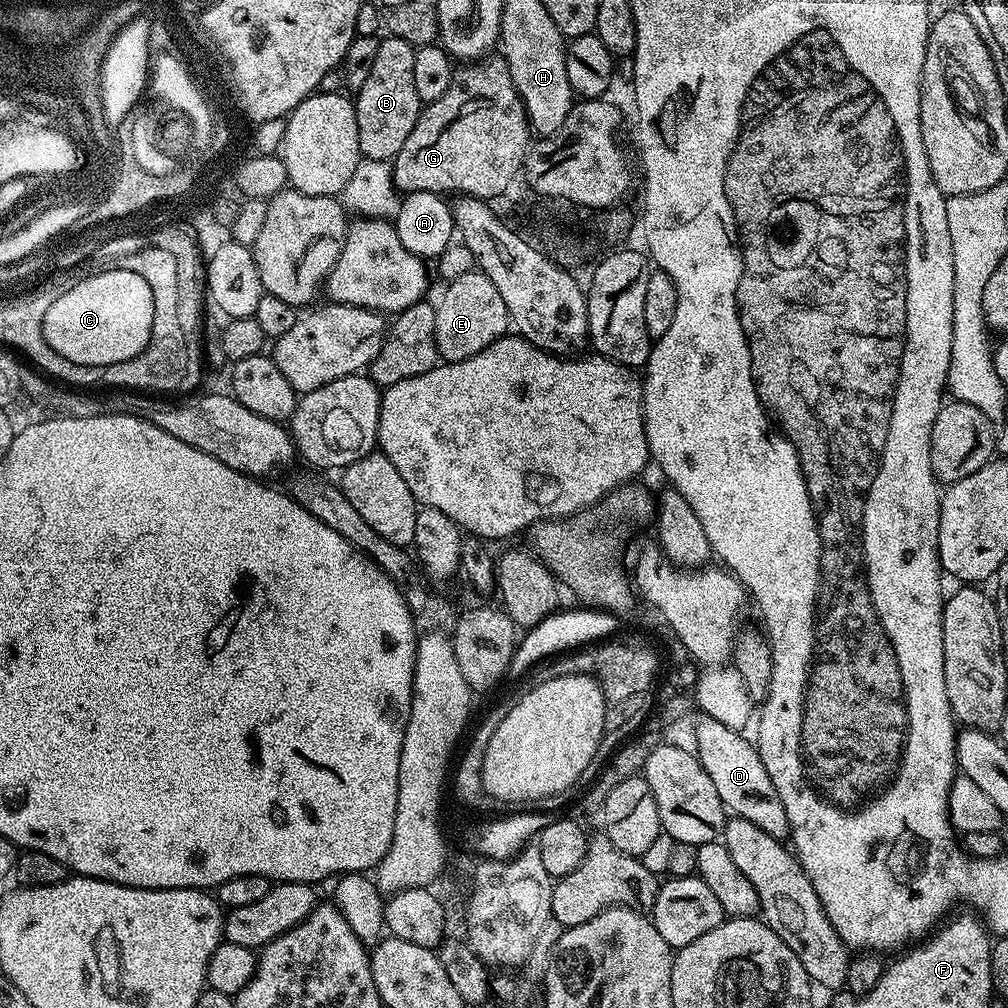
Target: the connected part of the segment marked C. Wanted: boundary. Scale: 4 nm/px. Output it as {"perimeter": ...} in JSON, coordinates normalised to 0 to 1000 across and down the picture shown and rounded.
{"perimeter":[[[108,265],[96,274],[87,274],[75,283],[68,285],[60,296],[55,297],[50,308],[46,309],[42,327],[46,339],[62,355],[74,361],[88,365],[95,361],[105,363],[109,360],[124,359],[133,355],[149,339],[151,324],[151,294],[147,294],[147,286],[143,286],[143,278],[131,274],[127,270],[115,270]]]}

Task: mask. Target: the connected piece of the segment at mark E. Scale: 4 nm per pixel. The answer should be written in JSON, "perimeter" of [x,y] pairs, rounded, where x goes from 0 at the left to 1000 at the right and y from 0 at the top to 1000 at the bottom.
{"perimeter":[[[474,268],[467,269],[446,279],[440,295],[433,302],[433,348],[440,359],[461,357],[482,347],[482,343],[497,337],[506,325],[502,300],[498,300],[490,280],[486,280],[486,276]]]}

